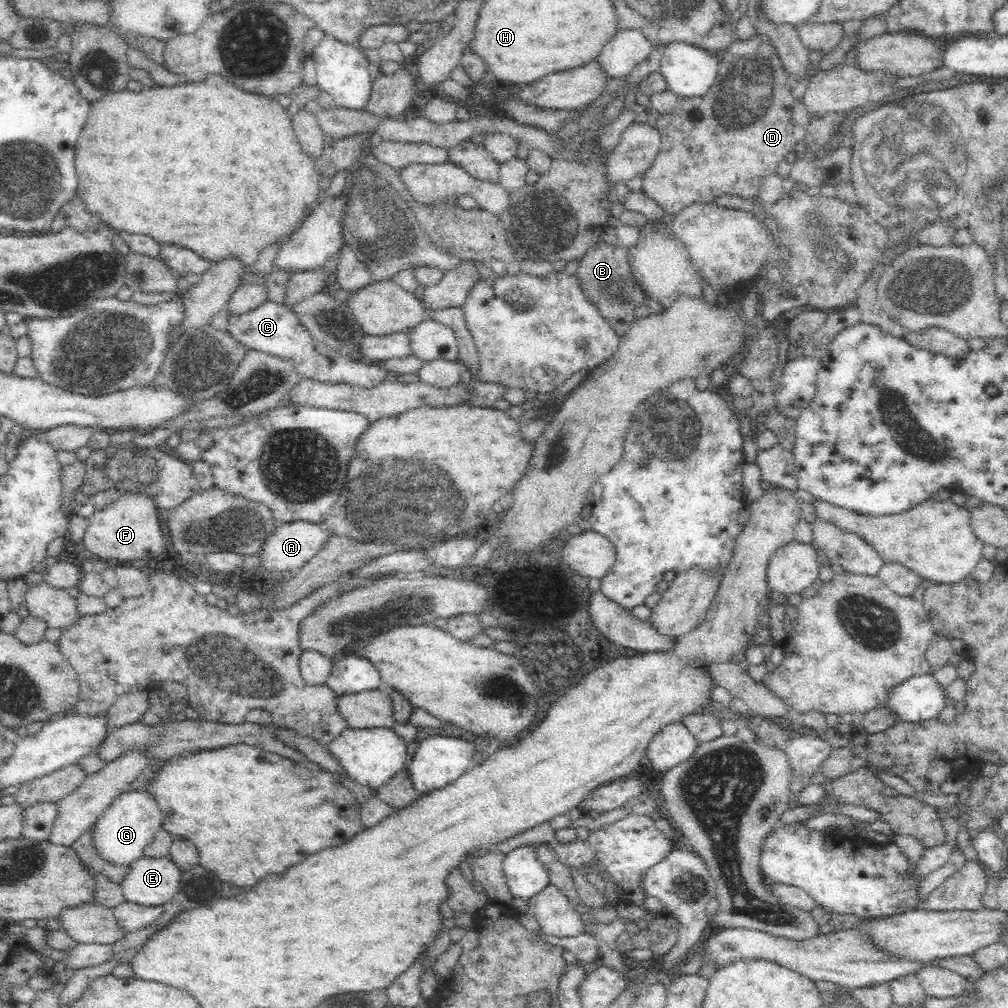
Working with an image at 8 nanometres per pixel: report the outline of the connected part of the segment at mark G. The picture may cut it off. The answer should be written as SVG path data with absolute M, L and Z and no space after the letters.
M132 788L116 796L99 816L94 829L94 844L105 860L115 864L133 864L138 858L145 857L146 846L163 829L162 811L150 791Z

